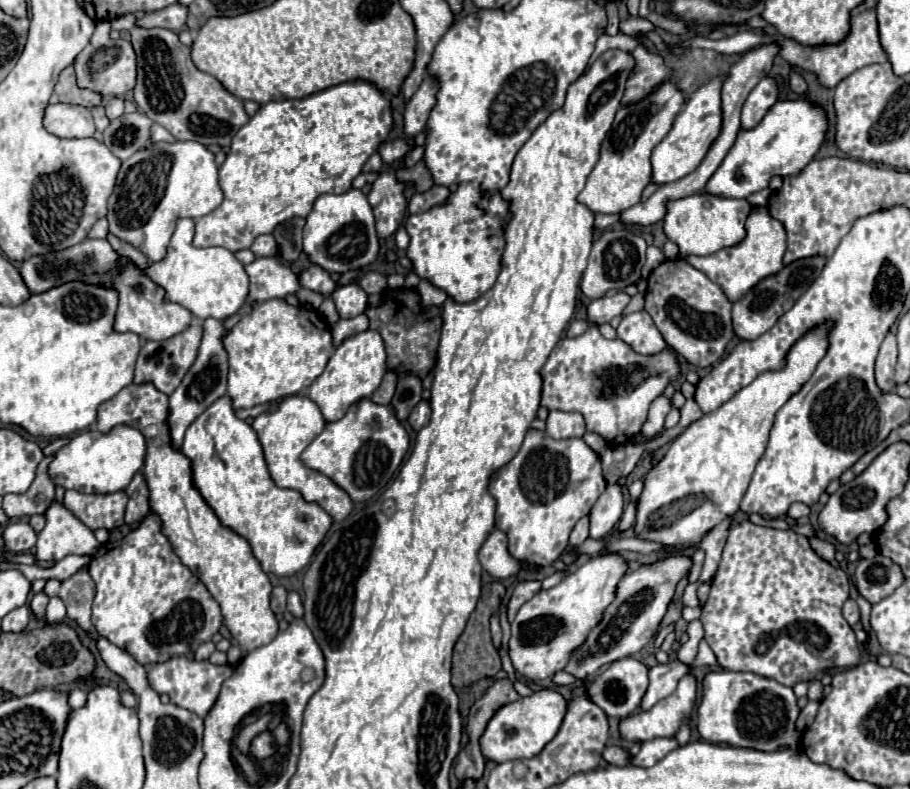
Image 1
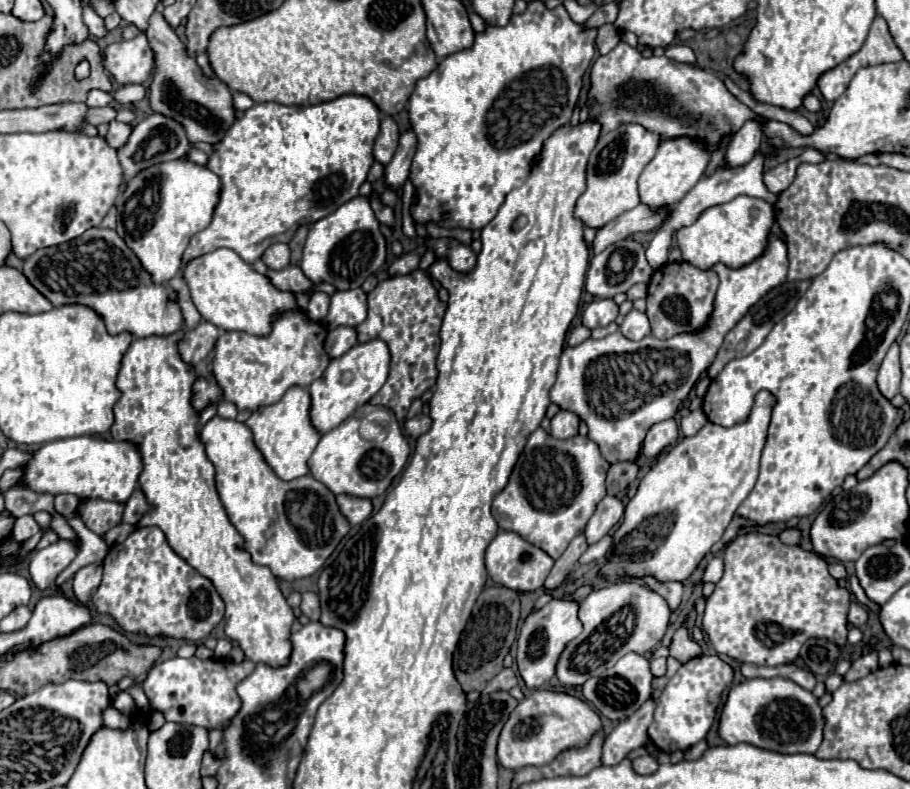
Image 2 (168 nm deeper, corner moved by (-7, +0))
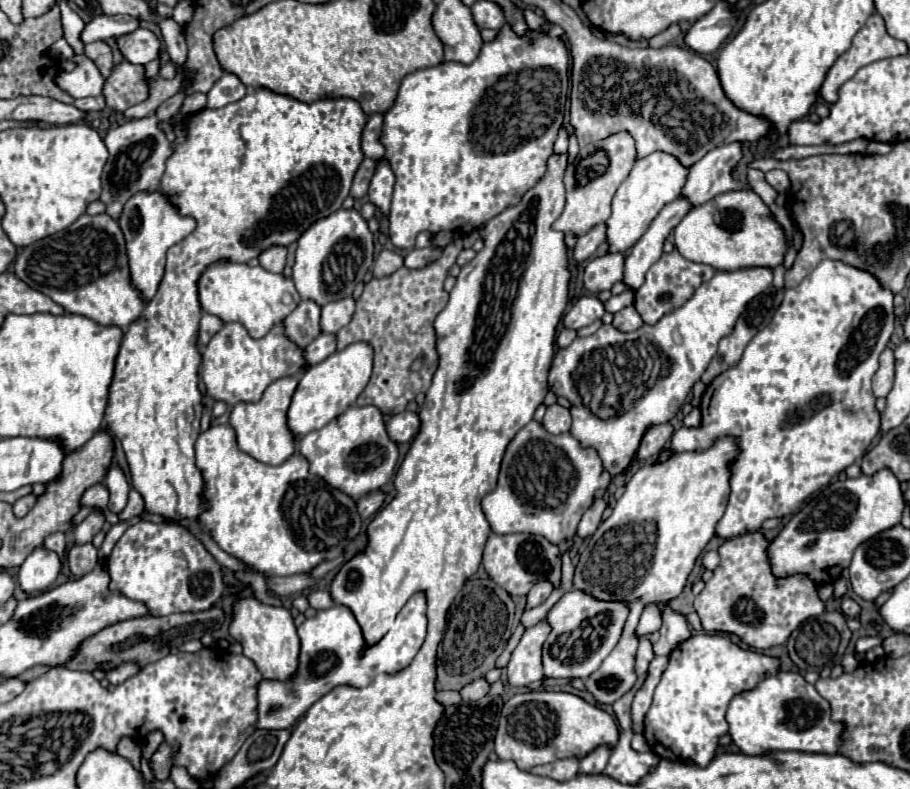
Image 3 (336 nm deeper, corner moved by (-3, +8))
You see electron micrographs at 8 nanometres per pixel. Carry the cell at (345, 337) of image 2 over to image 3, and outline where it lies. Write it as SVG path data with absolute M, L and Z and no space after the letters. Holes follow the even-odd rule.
M320 333L304 349L304 355L308 359L308 365L316 365L316 363L324 361L328 355L332 355L334 351L336 351L336 335L332 335L332 333Z

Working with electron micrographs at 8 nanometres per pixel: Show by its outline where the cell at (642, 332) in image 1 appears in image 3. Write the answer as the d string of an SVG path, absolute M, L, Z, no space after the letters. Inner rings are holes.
M628 305L622 311L618 311L614 315L614 321L612 321L612 325L620 331L636 331L636 329L642 327L642 323L644 321L642 321L640 313L634 309L634 305Z

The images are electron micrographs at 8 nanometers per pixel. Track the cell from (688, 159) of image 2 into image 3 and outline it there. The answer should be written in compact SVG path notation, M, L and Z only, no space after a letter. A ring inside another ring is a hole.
M654 151L648 157L636 161L626 181L618 187L612 201L612 215L606 221L610 251L628 251L646 233L648 225L660 213L660 209L682 193L682 185L686 185L688 171L690 167L682 165L678 157L670 157L670 153L662 151Z

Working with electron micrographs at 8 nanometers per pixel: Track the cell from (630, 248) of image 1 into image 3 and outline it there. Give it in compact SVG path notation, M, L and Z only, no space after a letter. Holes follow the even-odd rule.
M610 251L586 261L584 287L590 293L612 289L612 285L622 281L624 277L624 261L626 261L626 253L610 253Z

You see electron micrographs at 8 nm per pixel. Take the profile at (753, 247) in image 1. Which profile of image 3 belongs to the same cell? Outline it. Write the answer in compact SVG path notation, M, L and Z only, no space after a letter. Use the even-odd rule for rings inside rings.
M736 269L736 271L730 271L730 273L718 271L708 283L702 283L702 285L696 289L694 297L692 297L684 307L680 307L680 309L676 309L676 311L672 311L672 313L668 313L668 315L662 317L656 325L642 325L638 331L632 331L632 333L622 333L622 331L614 329L614 325L602 325L596 333L592 333L592 335L588 335L588 337L576 337L566 349L558 349L558 351L556 351L554 361L552 361L552 367L550 367L550 375L548 375L548 387L550 387L550 391L552 391L556 397L566 397L566 399L570 401L570 405L572 405L572 407L570 407L570 413L572 413L572 429L570 429L570 433L572 433L582 445L594 447L594 449L598 451L598 455L600 455L600 459L602 459L602 463L604 463L604 469L606 469L610 475L618 475L618 473L622 473L622 471L630 465L632 457L634 457L636 451L638 451L640 439L642 439L644 431L646 431L650 425L654 425L654 423L666 423L666 421L670 421L670 419L676 415L676 411L684 405L684 401L686 401L686 397L688 397L688 393L690 393L690 389L692 389L692 385L700 379L700 375L704 373L706 365L708 365L710 359L716 355L716 351L718 351L718 341L734 329L734 323L736 323L736 319L740 317L742 309L744 309L758 293L762 293L764 289L768 289L768 287L772 285L772 277L774 277L774 275L772 275L772 269ZM610 365L616 365L618 371L610 371Z

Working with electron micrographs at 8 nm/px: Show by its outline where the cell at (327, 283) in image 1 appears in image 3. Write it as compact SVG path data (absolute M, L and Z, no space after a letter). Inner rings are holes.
M300 301L300 305L284 319L286 335L298 345L306 347L320 335L320 305L314 301Z

